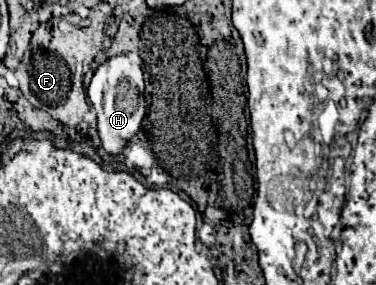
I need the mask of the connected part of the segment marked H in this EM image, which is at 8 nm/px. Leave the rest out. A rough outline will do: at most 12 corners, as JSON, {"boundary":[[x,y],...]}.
{"boundary":[[127,55],[95,71],[89,99],[109,155],[145,117],[143,71]]}

